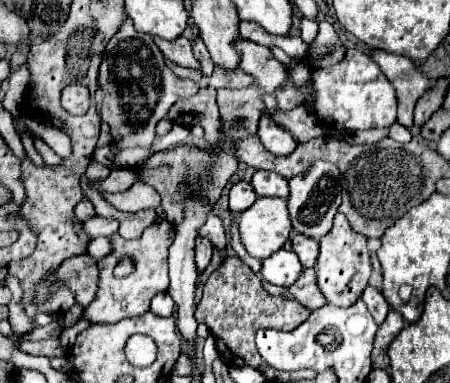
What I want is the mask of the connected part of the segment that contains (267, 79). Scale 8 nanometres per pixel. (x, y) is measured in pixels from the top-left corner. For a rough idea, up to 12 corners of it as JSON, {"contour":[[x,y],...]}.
{"contour":[[238,37],[238,67],[264,93],[286,83],[286,67],[268,47]]}

